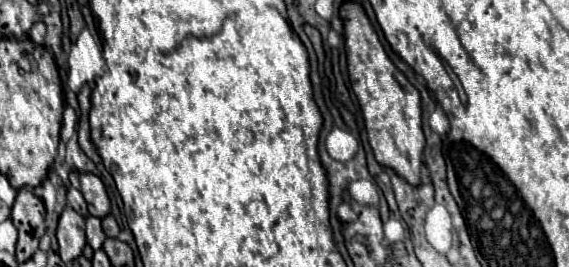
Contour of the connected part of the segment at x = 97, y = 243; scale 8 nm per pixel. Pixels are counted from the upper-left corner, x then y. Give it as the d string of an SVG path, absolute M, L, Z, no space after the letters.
M95 216L87 218L87 230L85 230L85 234L87 234L87 242L89 242L89 246L93 250L101 248L103 240L105 240L105 234L101 230L101 220L99 218L95 218Z

